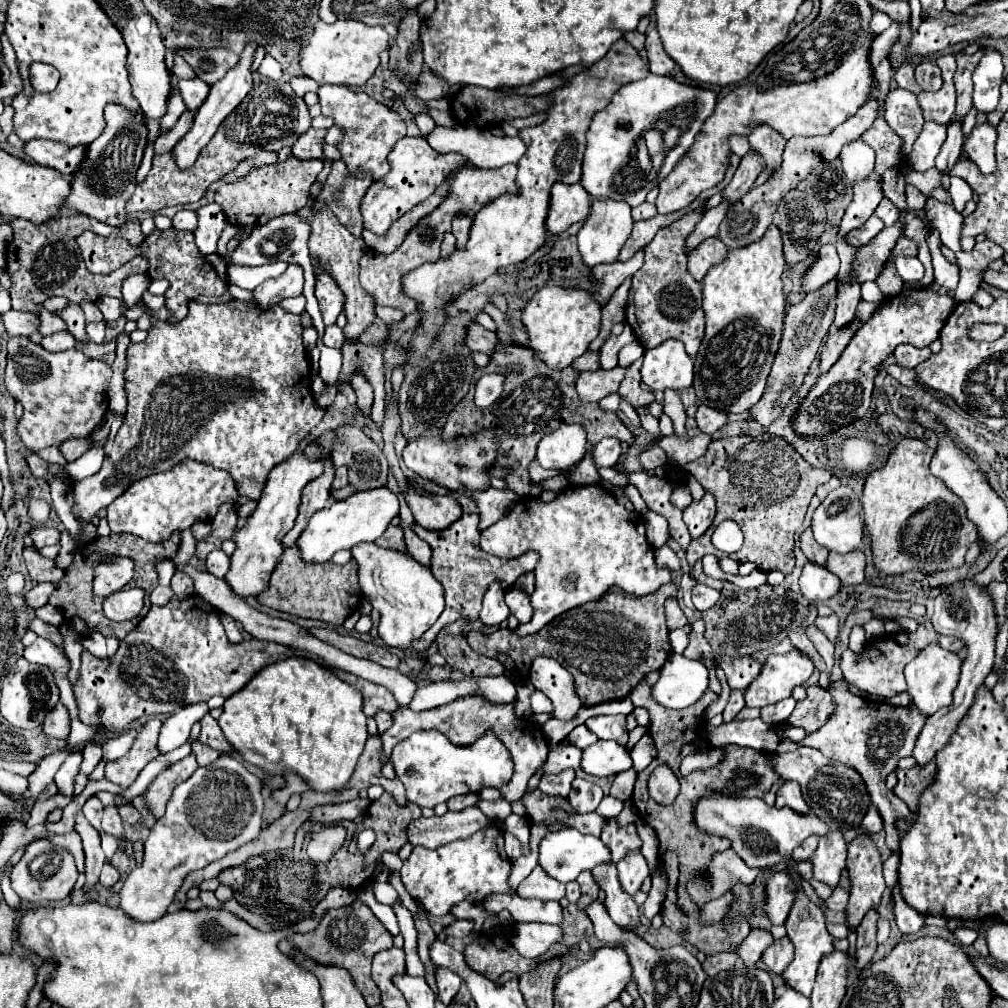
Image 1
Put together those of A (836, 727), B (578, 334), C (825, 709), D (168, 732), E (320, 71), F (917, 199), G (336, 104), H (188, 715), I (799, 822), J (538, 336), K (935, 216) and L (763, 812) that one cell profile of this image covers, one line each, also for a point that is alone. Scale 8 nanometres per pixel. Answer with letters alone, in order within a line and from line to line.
A
B J
C
D H
E
F
G
I L
K

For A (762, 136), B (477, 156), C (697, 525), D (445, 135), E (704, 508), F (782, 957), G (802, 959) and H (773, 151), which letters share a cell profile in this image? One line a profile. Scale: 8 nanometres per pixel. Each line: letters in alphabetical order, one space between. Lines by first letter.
A H
B D
C E
F
G

